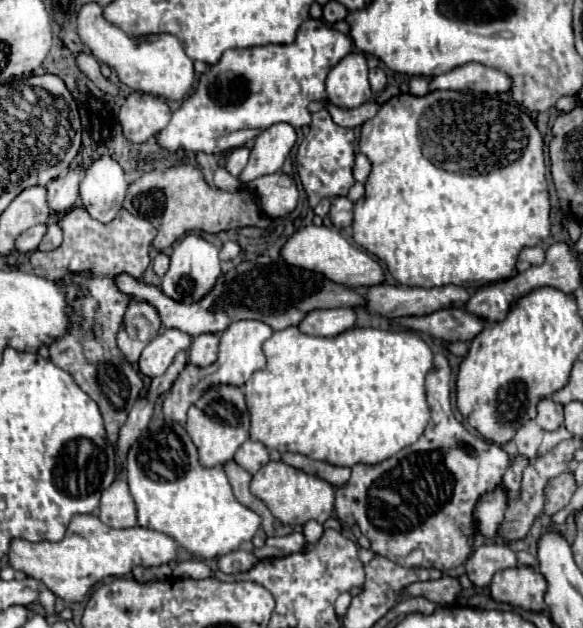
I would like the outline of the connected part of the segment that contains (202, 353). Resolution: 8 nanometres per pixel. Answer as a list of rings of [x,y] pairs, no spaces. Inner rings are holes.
[[[214,333],[198,335],[190,345],[190,363],[198,367],[208,367],[216,361],[218,337]]]

